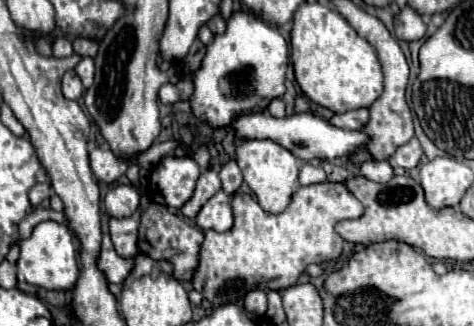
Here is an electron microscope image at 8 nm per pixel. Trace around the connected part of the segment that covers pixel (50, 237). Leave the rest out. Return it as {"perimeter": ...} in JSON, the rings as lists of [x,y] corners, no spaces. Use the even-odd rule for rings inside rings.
{"perimeter":[[[41,222],[35,226],[33,234],[27,240],[19,242],[21,256],[17,260],[17,279],[47,290],[71,290],[79,278],[79,264],[71,234],[65,224],[59,222]]]}

